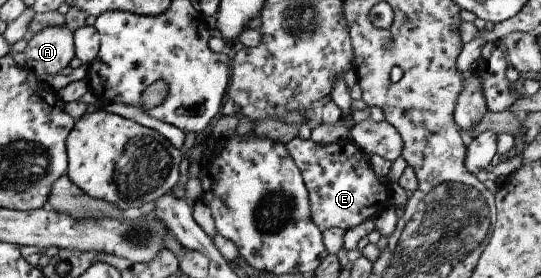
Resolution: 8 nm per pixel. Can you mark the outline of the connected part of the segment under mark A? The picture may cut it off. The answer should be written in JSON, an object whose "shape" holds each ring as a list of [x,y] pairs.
{"shape":[[[65,26],[44,28],[27,41],[23,49],[25,67],[36,76],[43,74],[58,74],[68,66],[75,56],[73,52],[73,32]]]}

